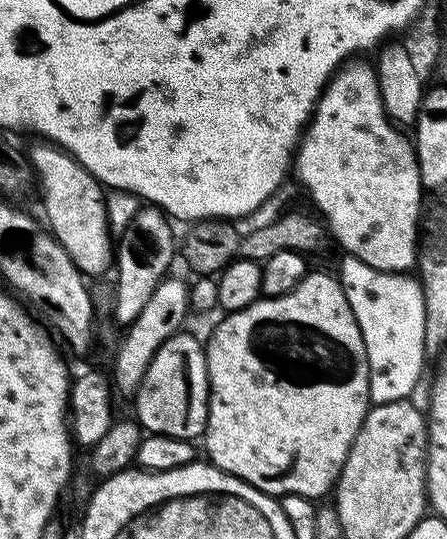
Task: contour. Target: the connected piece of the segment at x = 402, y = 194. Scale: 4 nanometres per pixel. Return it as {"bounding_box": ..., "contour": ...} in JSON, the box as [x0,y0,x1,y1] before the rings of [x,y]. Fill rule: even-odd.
{"bounding_box":[295,65,423,273],"contour":[[[348,65],[333,74],[317,98],[312,118],[295,150],[295,173],[297,169],[302,187],[317,204],[316,212],[348,256],[358,257],[385,273],[405,273],[414,268],[417,259],[419,218],[423,213],[417,154],[410,138],[408,141],[385,113],[376,72],[370,66]]]}

